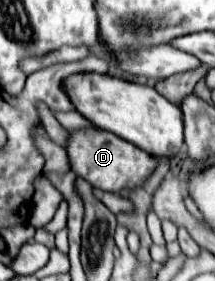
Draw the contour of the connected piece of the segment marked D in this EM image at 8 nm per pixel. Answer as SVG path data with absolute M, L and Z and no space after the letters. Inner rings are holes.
M95 129L95 133L71 133L67 153L71 157L71 167L79 177L89 181L97 189L113 191L113 193L119 193L121 189L141 187L159 165L157 157L153 157L153 155L145 153L143 149L135 147L133 143L127 143L125 139L121 139L109 131L101 131L101 129Z

